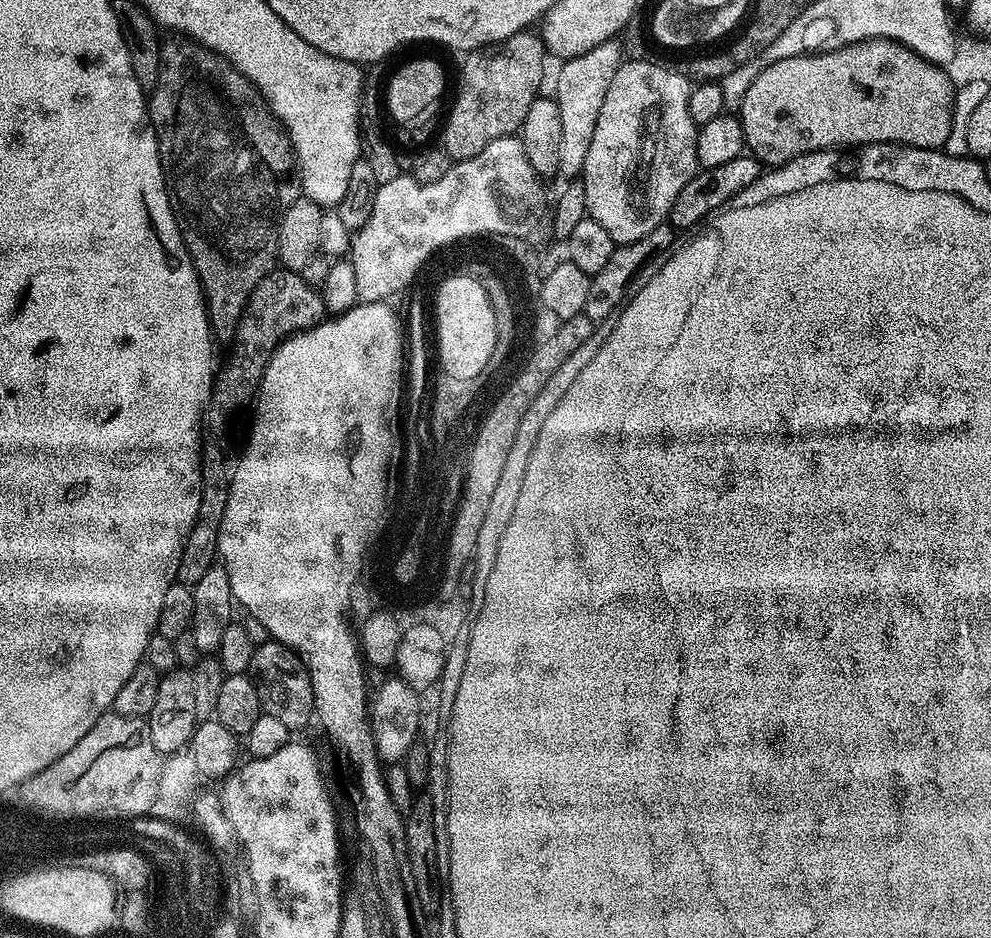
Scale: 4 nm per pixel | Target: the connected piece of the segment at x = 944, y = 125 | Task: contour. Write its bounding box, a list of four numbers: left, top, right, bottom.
[738,40,954,166]

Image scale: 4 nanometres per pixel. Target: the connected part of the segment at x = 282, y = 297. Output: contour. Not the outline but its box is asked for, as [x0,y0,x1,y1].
[210,270,325,428]

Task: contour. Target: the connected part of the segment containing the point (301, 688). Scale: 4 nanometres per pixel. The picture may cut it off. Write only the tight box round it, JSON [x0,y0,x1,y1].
[250,640,315,732]

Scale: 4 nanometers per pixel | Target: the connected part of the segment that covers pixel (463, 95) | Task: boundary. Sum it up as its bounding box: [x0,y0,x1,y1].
[442,30,546,162]

